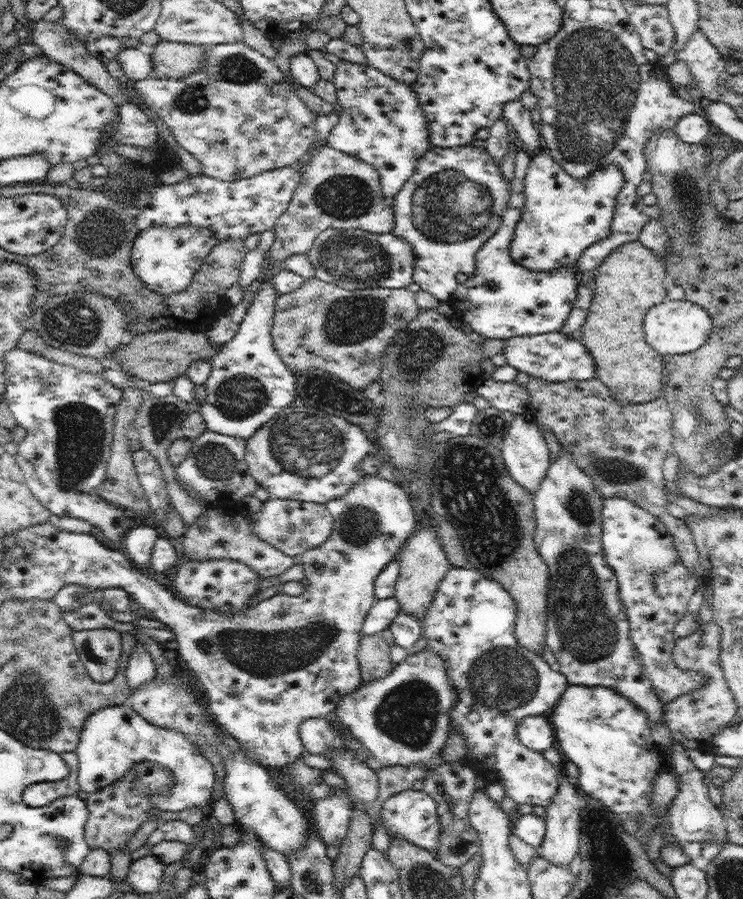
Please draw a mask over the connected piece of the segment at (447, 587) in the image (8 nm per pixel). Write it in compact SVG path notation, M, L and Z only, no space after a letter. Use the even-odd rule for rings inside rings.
M452 566L434 592L432 606L421 623L421 633L426 635L428 647L444 657L444 668L458 691L458 702L451 711L452 730L460 730L464 736L468 747L466 759L472 760L468 760L470 768L478 775L501 780L505 796L517 804L547 808L558 794L561 776L556 765L553 766L541 753L525 748L518 741L517 727L526 716L550 713L569 682L564 674L552 670L542 655L538 656L518 644L514 636L517 616L516 602L500 582L486 578L476 568Z

